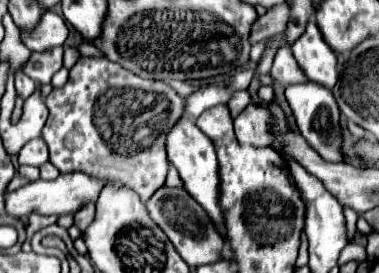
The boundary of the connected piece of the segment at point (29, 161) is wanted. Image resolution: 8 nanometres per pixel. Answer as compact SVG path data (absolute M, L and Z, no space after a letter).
M33 139L29 141L21 151L19 151L19 165L33 165L33 167L41 167L43 163L49 161L49 149L45 145L45 141Z

